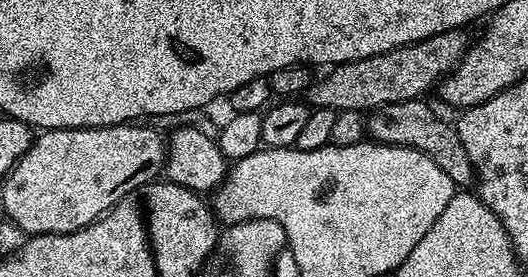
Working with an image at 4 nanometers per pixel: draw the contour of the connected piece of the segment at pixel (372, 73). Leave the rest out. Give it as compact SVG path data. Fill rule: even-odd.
M455 28L442 34L434 34L425 40L419 40L413 44L407 44L401 48L390 50L386 54L374 54L370 58L351 60L345 64L335 65L329 76L313 79L306 93L306 100L312 108L329 108L338 112L371 113L382 106L390 106L394 102L406 102L407 100L419 100L427 97L428 91L435 89L443 81L444 77L451 73L456 63L462 59L468 51L469 41L464 40L465 33Z

